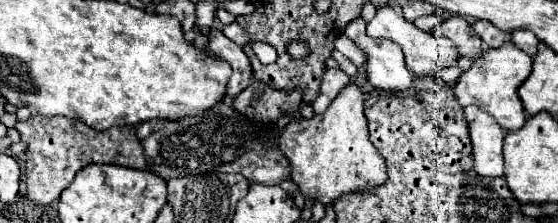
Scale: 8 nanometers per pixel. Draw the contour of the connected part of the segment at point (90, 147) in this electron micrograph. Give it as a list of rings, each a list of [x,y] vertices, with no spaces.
[[[30,117],[28,121],[18,121],[16,129],[22,141],[28,143],[26,151],[26,197],[36,205],[50,205],[60,197],[60,193],[72,183],[76,171],[90,163],[112,163],[132,169],[152,171],[154,165],[142,153],[142,141],[134,127],[114,127],[106,131],[94,131],[86,127],[80,119],[66,117]]]

